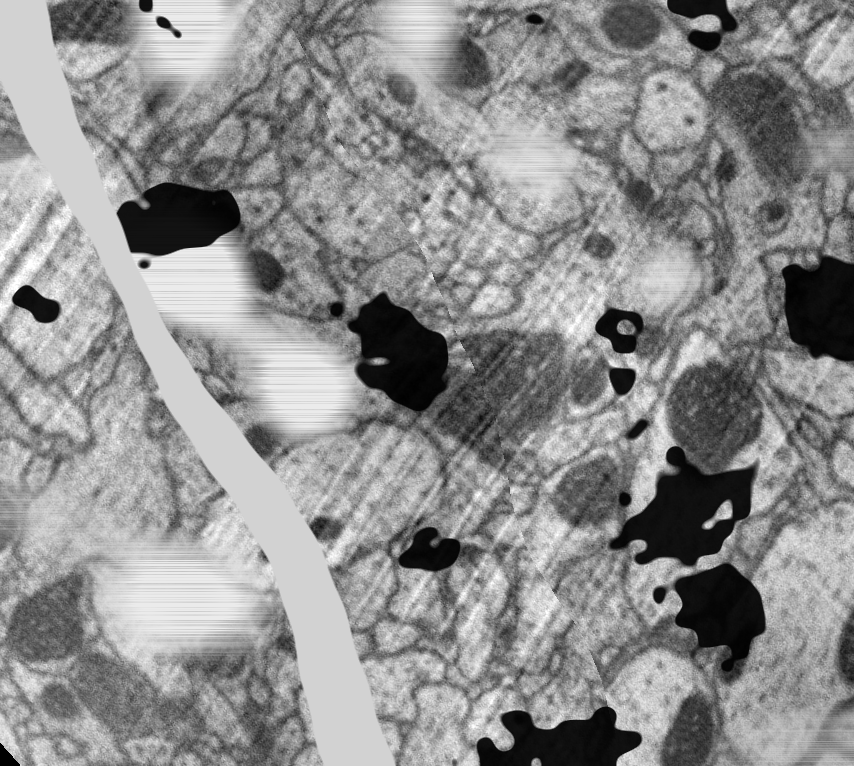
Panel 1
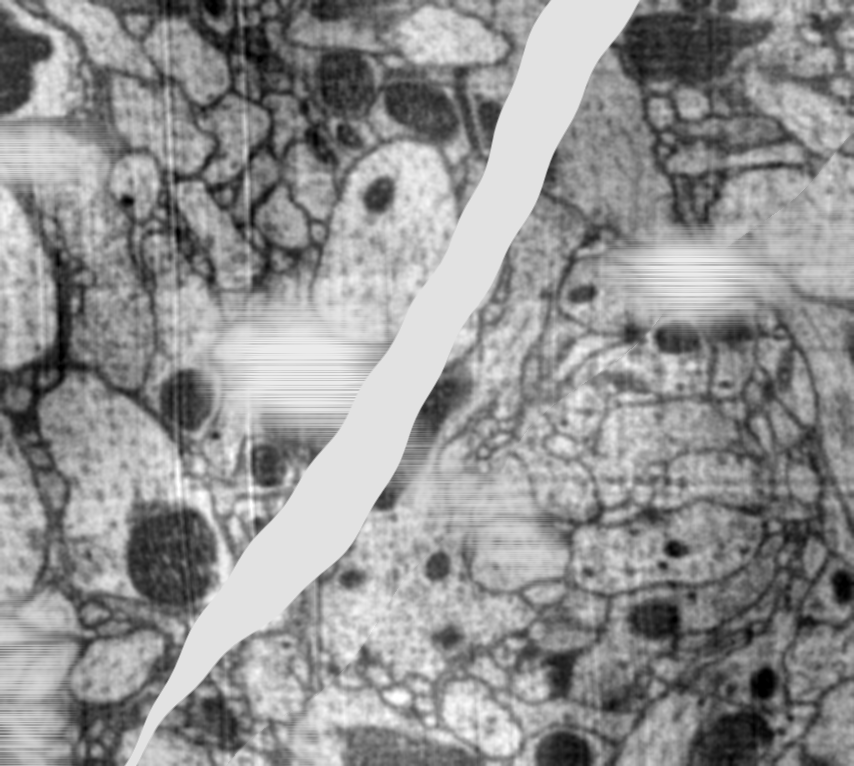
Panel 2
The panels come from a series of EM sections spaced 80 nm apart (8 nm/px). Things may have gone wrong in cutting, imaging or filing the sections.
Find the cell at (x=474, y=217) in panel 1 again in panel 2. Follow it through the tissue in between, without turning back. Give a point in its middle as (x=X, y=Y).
(x=508, y=490)

